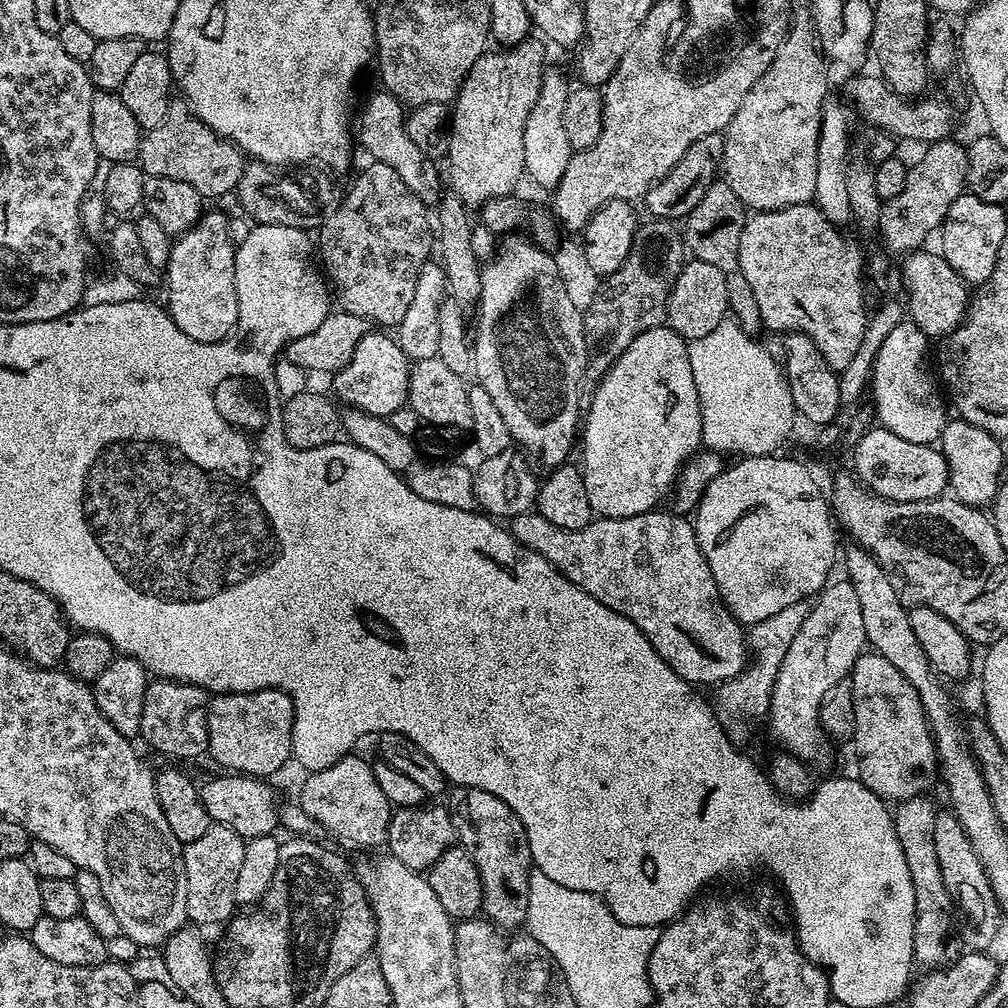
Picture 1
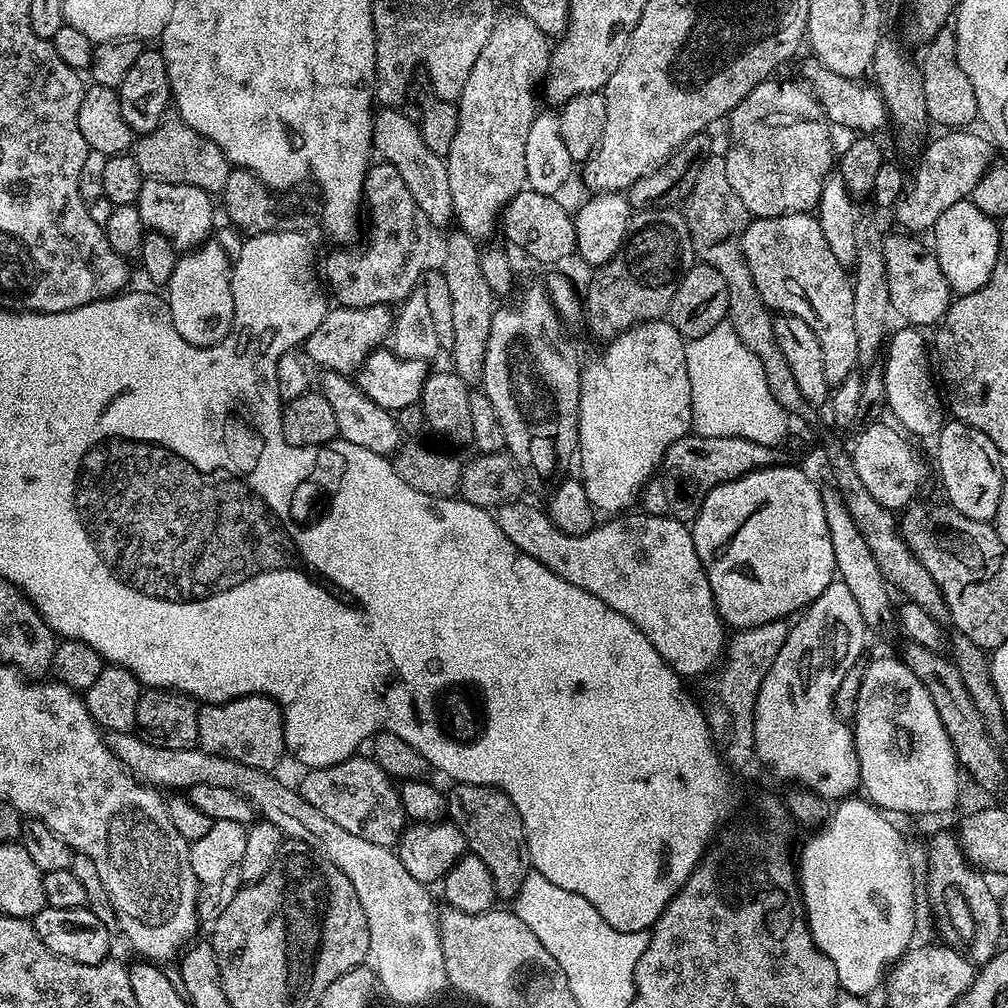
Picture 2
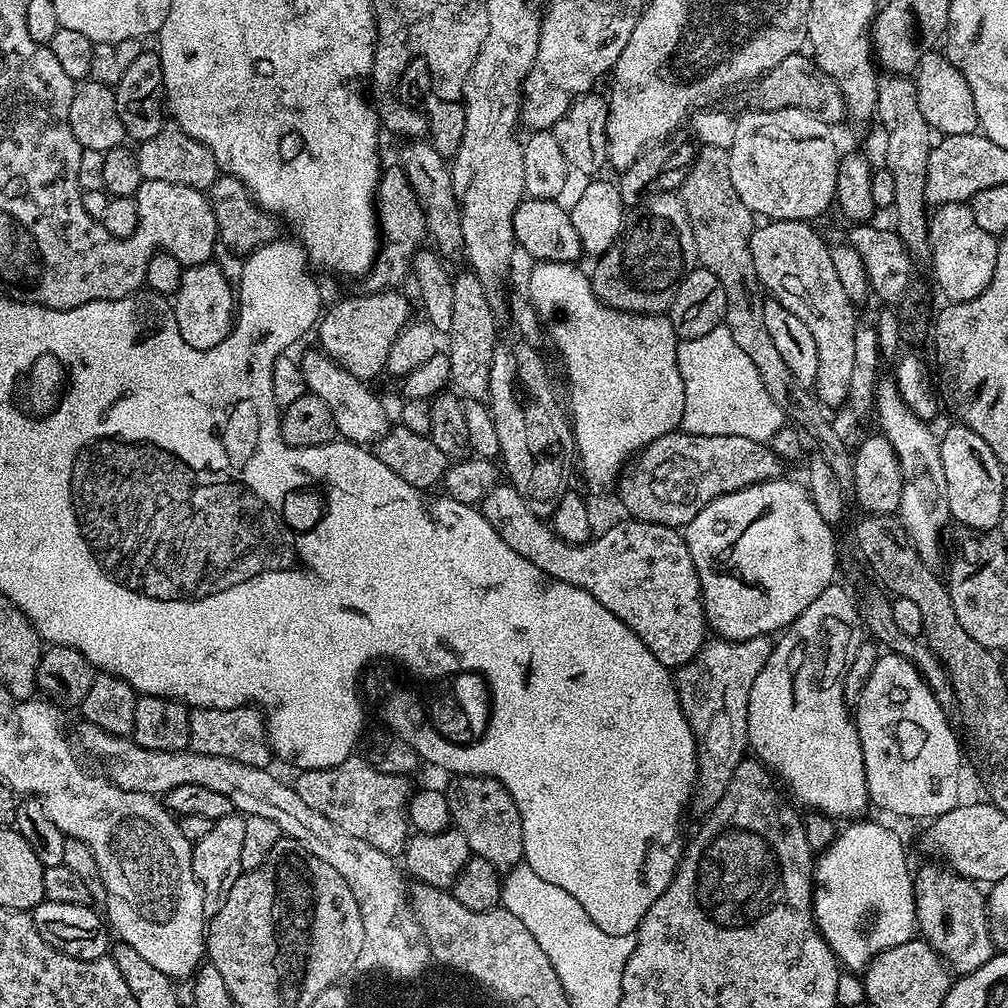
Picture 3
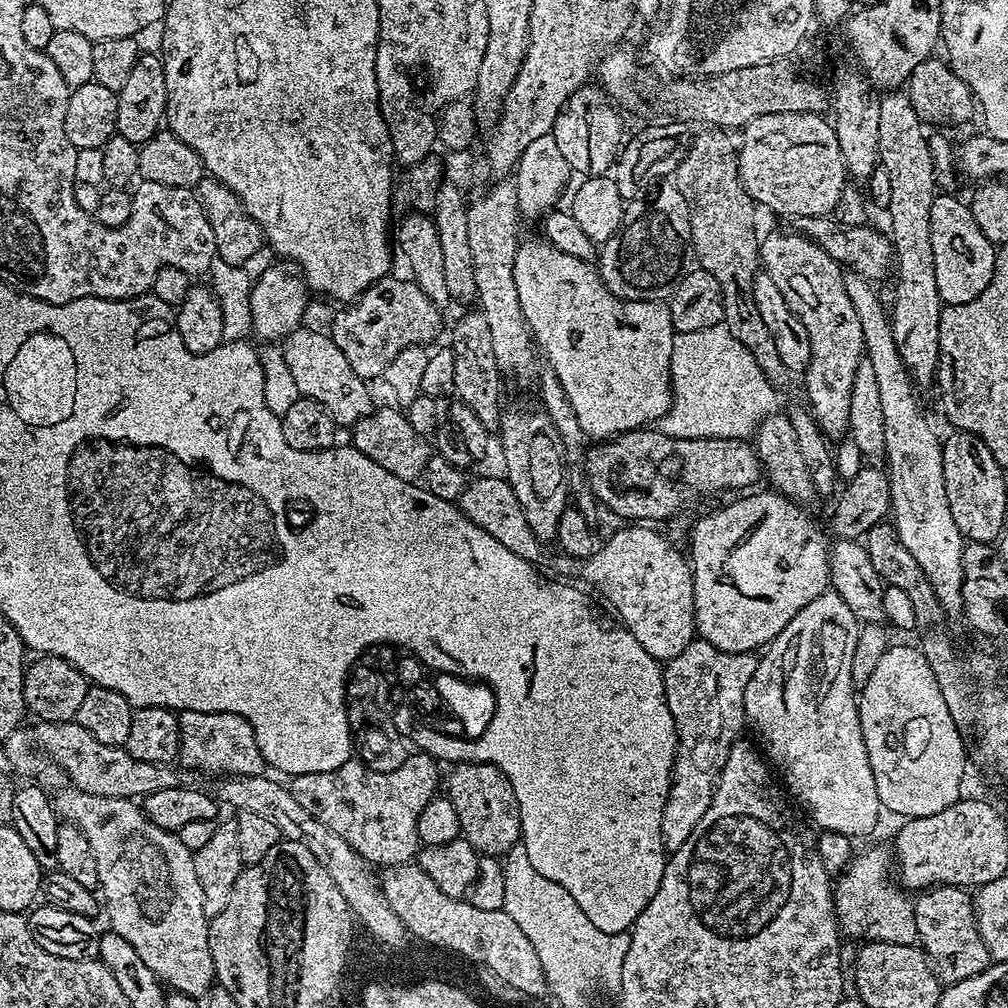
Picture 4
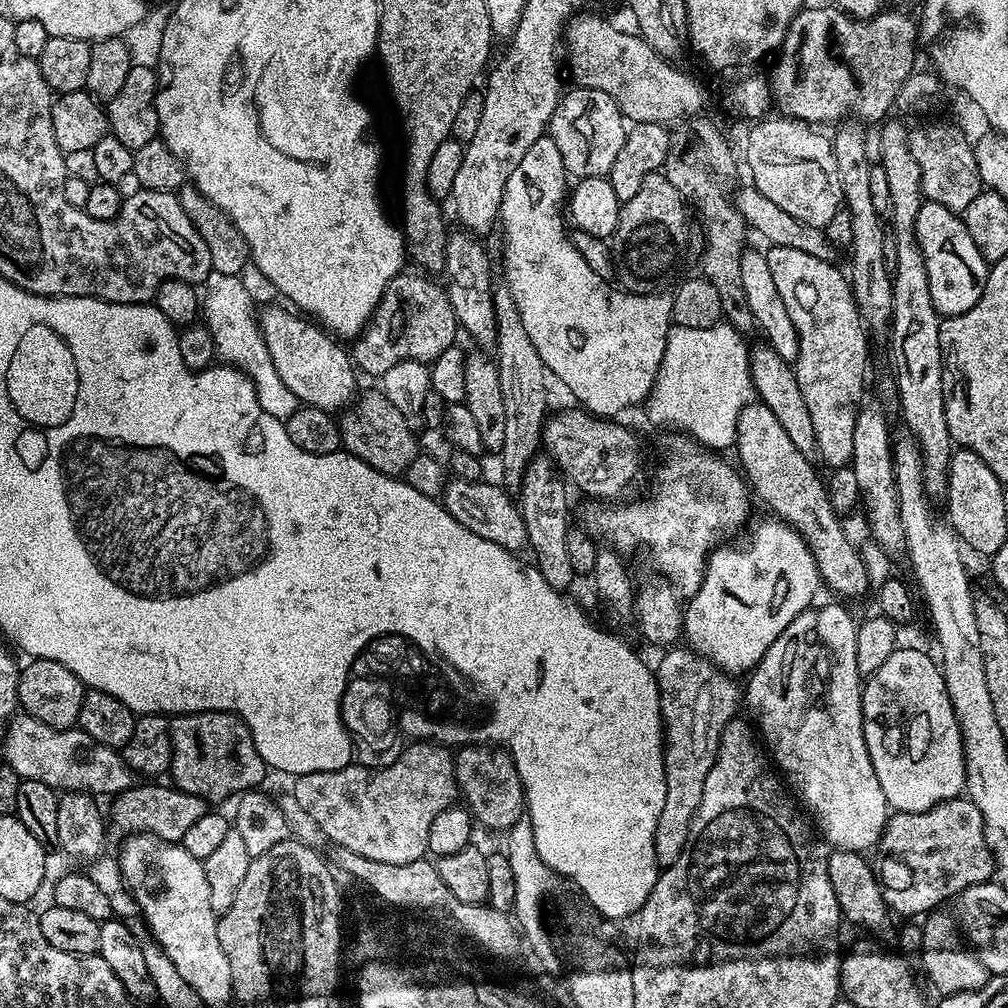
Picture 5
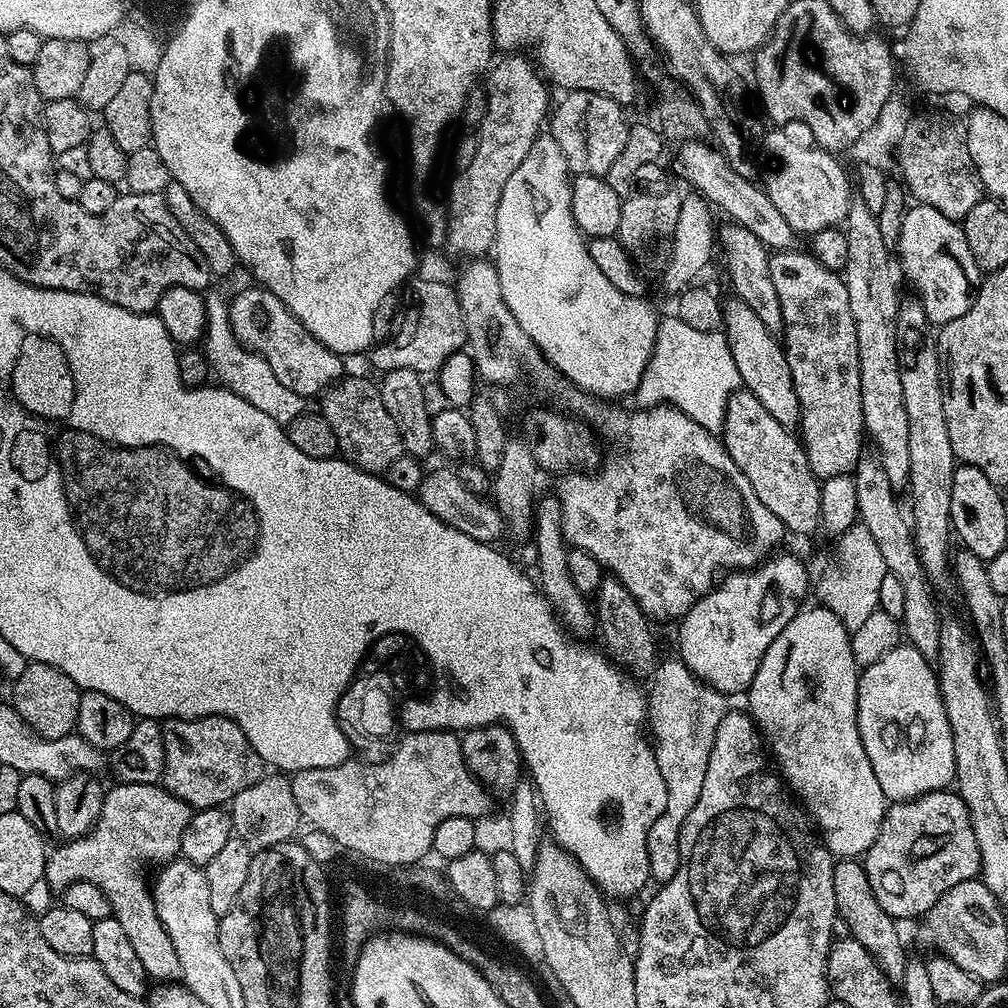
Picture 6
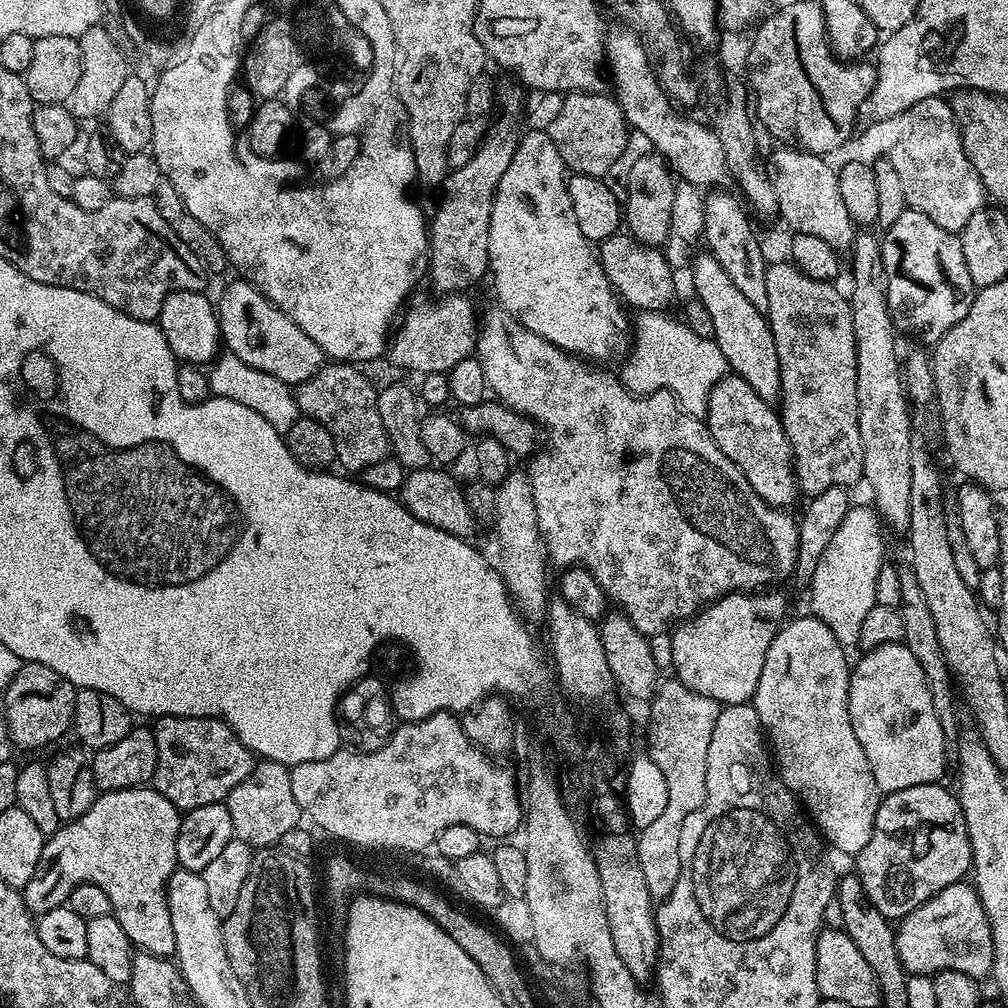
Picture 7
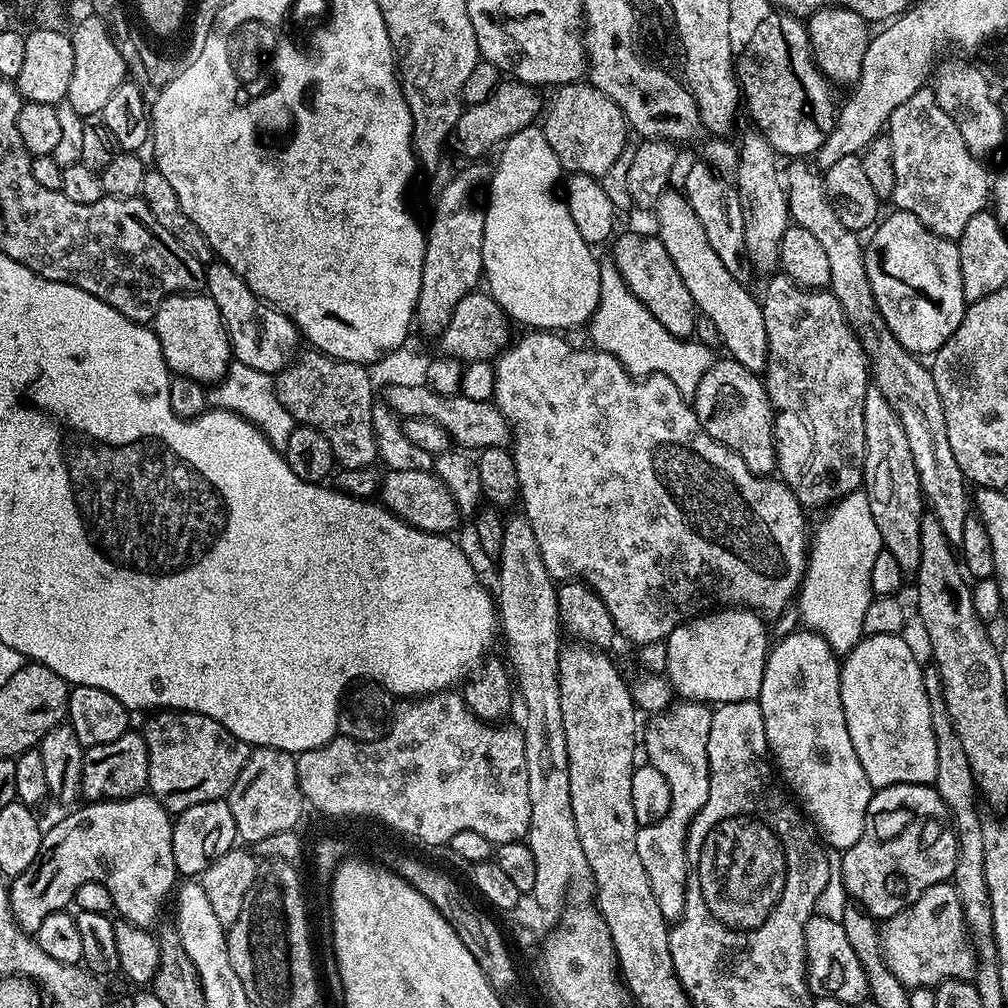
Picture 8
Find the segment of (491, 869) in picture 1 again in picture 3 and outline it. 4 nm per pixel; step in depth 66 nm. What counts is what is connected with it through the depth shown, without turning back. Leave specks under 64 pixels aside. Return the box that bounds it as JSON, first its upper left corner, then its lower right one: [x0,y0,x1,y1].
[446,776,524,869]

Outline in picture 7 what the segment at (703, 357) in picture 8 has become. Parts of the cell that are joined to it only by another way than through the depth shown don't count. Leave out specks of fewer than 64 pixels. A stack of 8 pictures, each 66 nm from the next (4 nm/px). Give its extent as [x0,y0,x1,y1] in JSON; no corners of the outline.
[618,312,730,417]

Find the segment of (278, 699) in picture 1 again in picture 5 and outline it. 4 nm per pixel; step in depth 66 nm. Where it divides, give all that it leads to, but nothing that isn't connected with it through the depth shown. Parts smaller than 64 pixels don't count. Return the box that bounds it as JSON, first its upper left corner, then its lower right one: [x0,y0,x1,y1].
[168,712,266,802]

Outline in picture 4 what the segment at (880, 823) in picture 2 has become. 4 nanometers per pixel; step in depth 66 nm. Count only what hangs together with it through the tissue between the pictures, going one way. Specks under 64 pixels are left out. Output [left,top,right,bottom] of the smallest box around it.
[834,848,916,944]

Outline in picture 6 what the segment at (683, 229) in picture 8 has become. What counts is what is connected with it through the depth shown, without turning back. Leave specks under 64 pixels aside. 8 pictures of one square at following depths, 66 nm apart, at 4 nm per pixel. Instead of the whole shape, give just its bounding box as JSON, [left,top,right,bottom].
[722,298,800,430]

